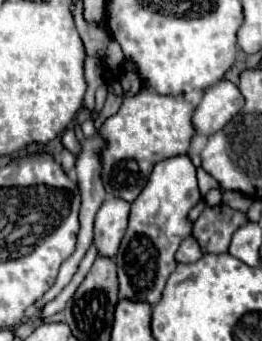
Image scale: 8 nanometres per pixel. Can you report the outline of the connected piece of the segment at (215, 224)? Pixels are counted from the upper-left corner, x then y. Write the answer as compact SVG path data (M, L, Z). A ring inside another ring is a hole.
M226 205L206 207L194 223L192 235L204 253L224 253L230 247L234 231L246 223L246 213L234 211Z

